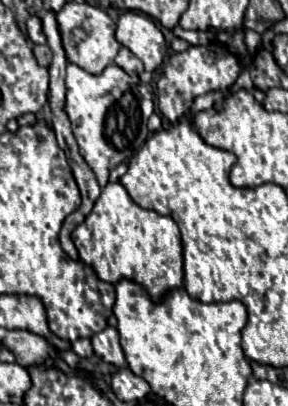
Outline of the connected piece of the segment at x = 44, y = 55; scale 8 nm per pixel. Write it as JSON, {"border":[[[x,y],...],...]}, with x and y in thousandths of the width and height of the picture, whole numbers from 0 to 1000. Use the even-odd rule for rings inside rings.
{"border":[[[122,111],[115,131],[122,131],[128,155],[142,165],[170,165],[170,155],[177,155],[177,121],[170,121],[170,111]]]}

